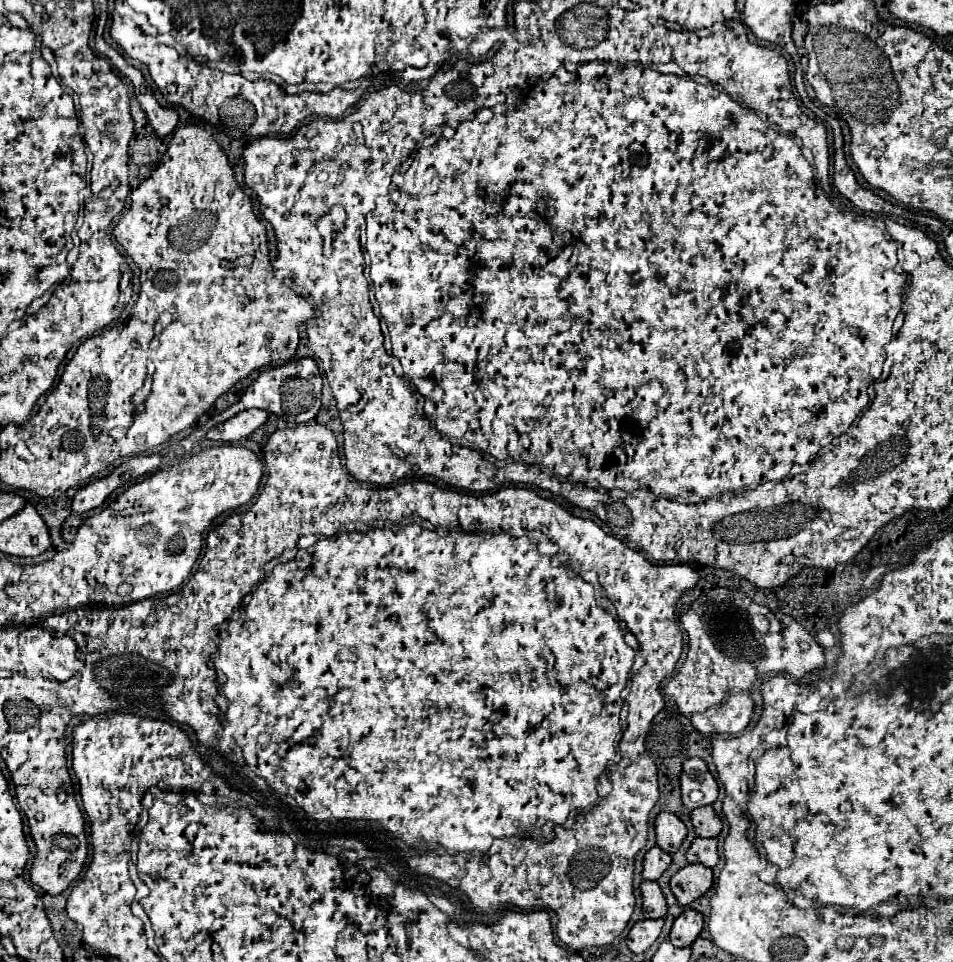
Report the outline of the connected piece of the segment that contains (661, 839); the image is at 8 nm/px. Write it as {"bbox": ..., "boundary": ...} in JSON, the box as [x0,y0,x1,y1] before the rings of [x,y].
{"bbox":[655,813,687,853],"boundary":[[[657,813],[655,817],[655,841],[657,847],[661,847],[665,853],[675,853],[677,847],[681,845],[683,837],[687,835],[685,825],[681,823],[681,819],[673,813]]]}

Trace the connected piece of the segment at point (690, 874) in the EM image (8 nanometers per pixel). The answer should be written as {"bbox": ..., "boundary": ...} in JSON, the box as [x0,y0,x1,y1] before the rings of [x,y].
{"bbox":[671,863,713,905],"boundary":[[[701,863],[685,865],[671,877],[671,891],[677,897],[679,905],[689,905],[697,897],[701,897],[713,883],[713,873],[709,867]]]}

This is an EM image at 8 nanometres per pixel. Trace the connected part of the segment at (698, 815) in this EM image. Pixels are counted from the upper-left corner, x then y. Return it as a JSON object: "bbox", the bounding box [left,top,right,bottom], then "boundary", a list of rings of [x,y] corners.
{"bbox":[691,805,721,837],"boundary":[[[711,805],[697,807],[691,811],[691,823],[697,837],[717,837],[721,833],[721,821],[717,819]]]}

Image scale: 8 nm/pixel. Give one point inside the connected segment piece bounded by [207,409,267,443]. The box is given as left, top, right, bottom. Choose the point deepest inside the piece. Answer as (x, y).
(243, 424)

